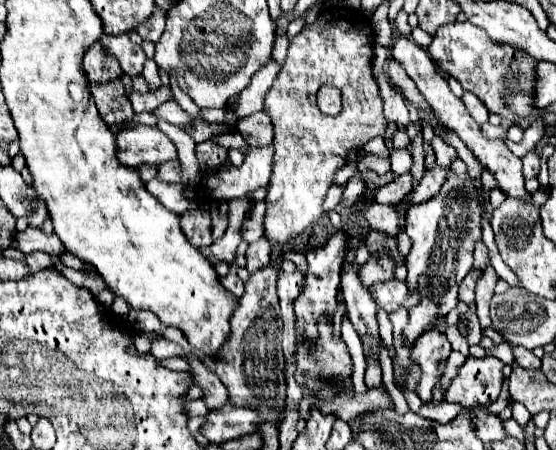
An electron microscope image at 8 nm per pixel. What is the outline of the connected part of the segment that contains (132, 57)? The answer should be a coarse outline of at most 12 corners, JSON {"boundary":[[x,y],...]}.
{"boundary":[[102,34],[104,54],[130,76],[142,72],[146,54],[128,34]]}

